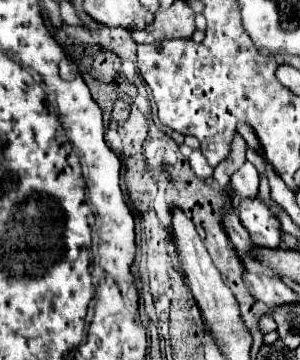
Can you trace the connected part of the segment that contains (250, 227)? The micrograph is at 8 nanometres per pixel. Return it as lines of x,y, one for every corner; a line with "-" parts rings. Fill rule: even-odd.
260,198
242,200
238,214
242,226
250,232
250,240
254,246
262,248
280,246
280,222

